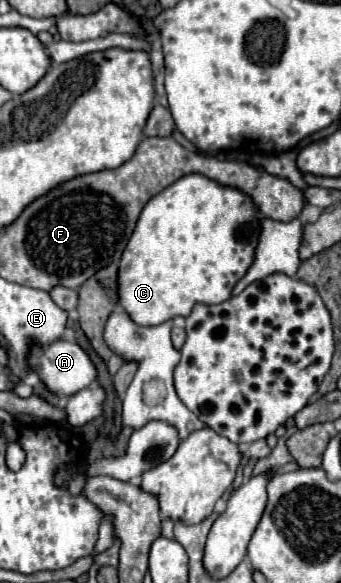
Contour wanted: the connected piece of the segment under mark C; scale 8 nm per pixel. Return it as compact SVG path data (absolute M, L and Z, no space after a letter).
M187 174L153 196L125 246L119 264L119 304L141 326L155 326L175 316L189 316L199 302L221 304L231 298L233 286L245 276L255 260L263 214L239 188L223 186L203 174Z

